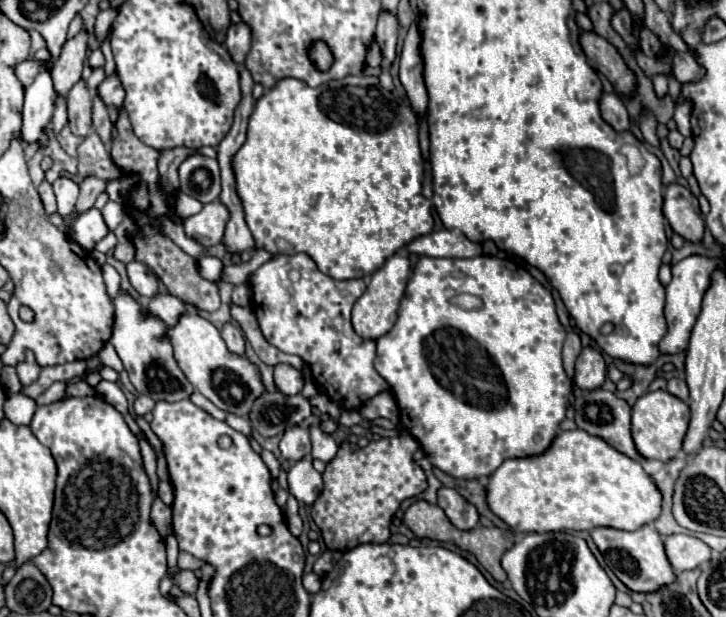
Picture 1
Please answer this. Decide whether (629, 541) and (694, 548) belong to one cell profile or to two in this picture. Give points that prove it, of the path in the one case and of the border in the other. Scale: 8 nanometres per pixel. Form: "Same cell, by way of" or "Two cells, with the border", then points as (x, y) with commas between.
Two cells, with the border (663, 538), (665, 554), (667, 554), (667, 558), (671, 563), (671, 568), (673, 568), (673, 570), (676, 573)

